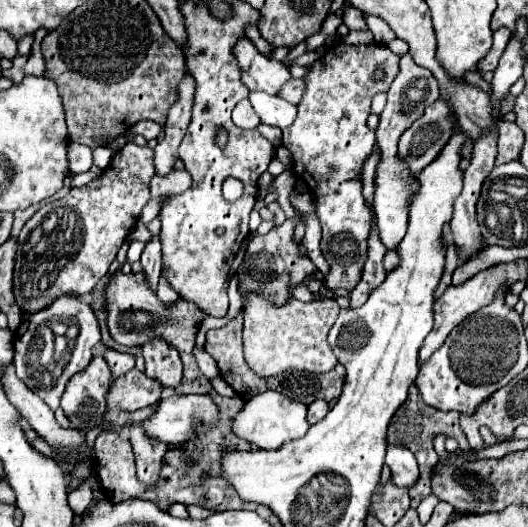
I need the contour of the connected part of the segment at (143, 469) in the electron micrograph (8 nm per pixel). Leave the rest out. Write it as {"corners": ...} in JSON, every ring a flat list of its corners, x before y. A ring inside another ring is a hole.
{"corners":[[139,424,131,426,131,446,137,462,137,480,145,486,151,486,151,484,157,484,159,480,167,446,157,440,149,440,143,434,145,432,141,432]]}

